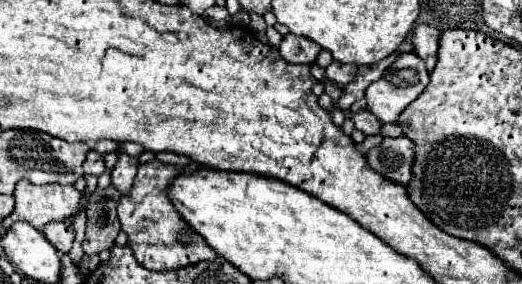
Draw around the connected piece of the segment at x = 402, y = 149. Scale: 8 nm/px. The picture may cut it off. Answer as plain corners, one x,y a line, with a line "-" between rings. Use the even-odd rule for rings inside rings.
407,137
383,139
377,147
367,153
367,165
383,175
385,179
405,185
411,179
411,163
415,145

